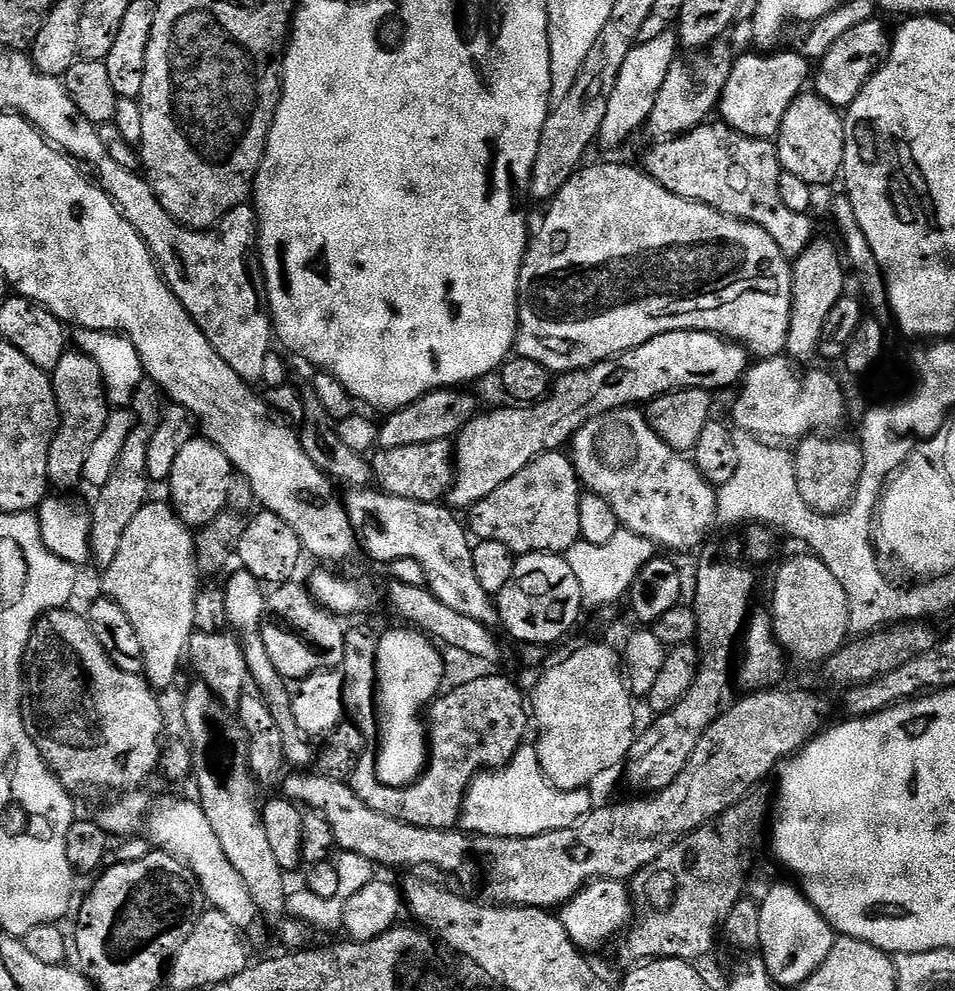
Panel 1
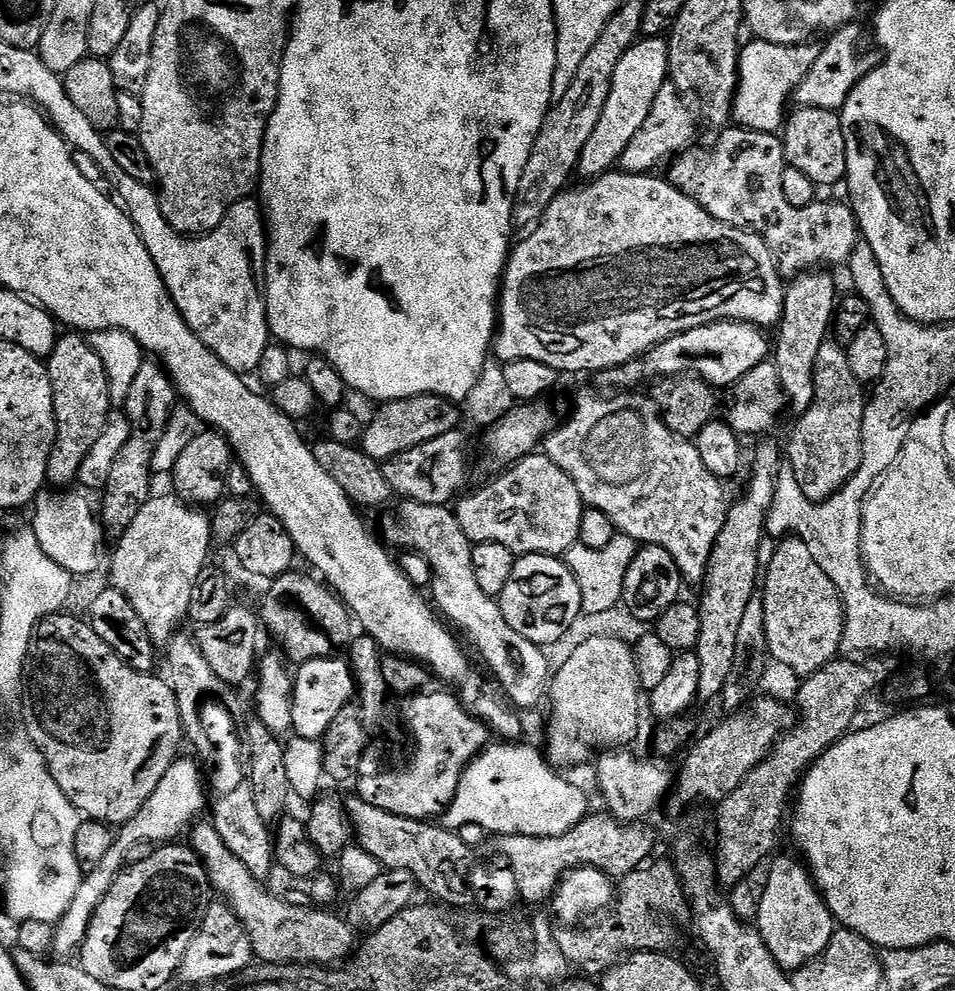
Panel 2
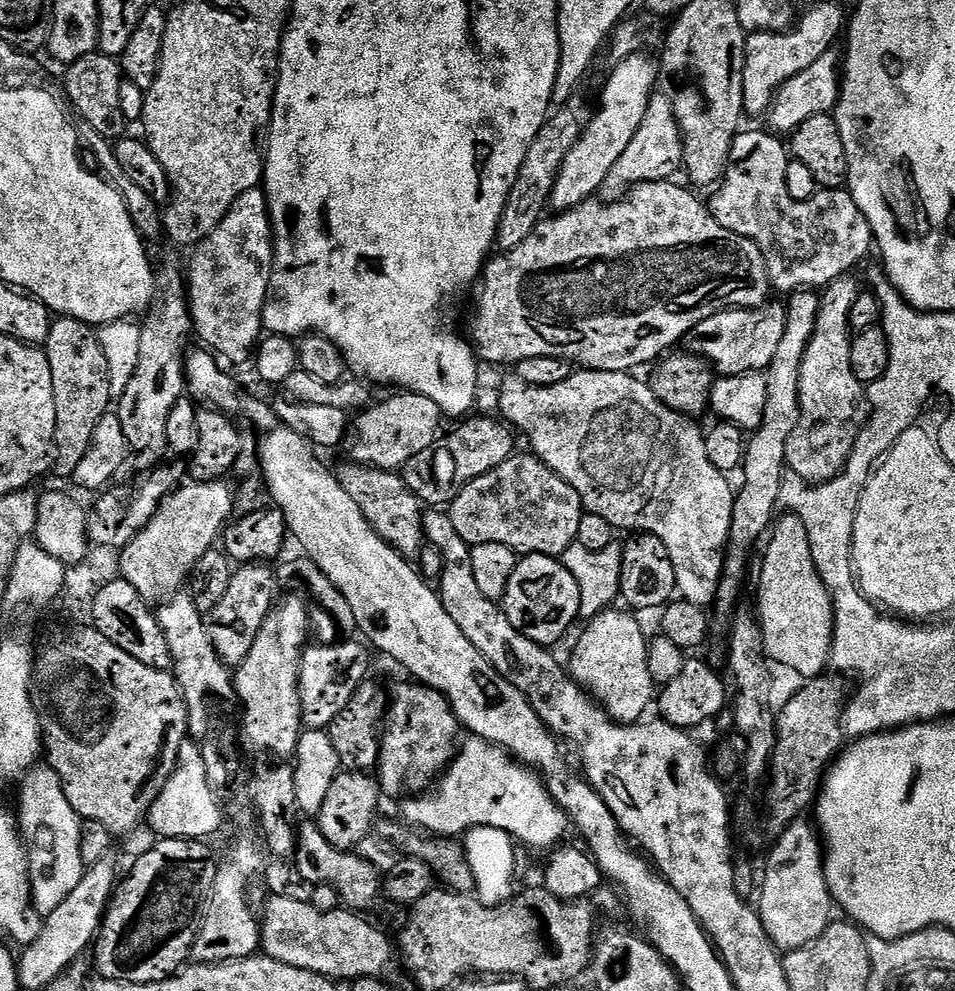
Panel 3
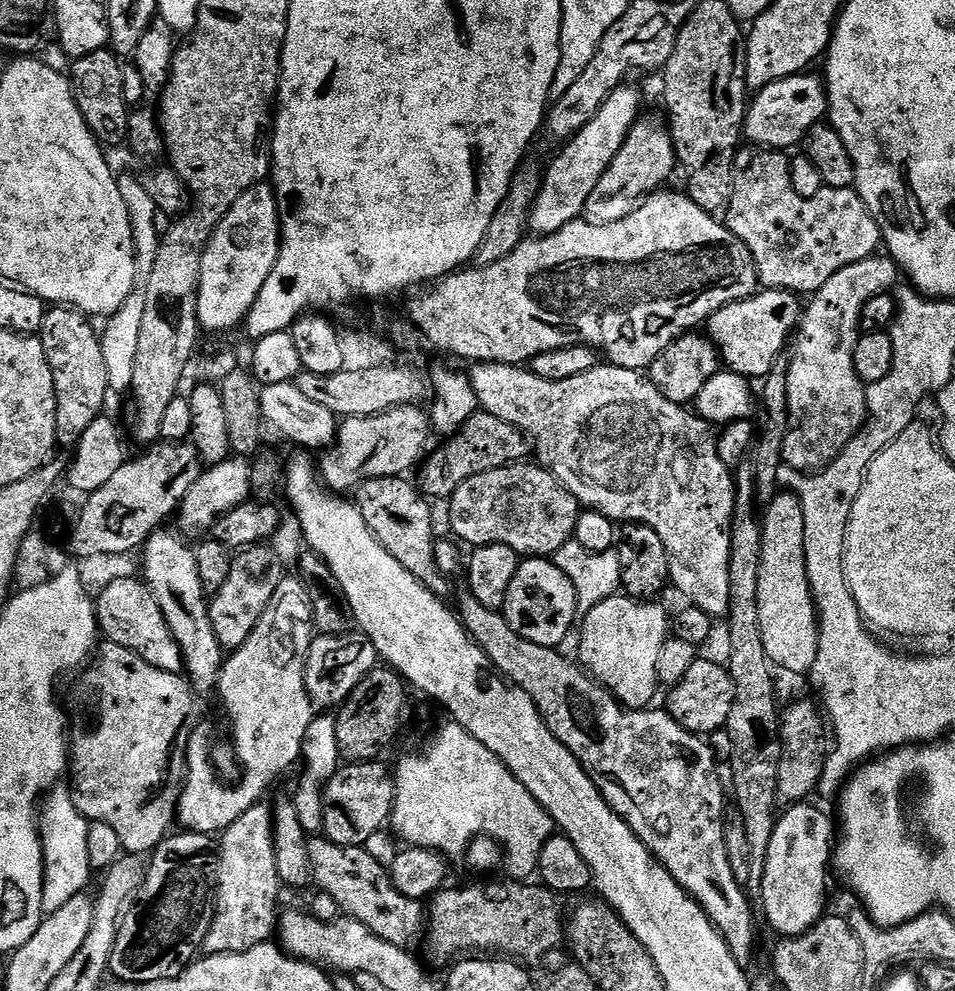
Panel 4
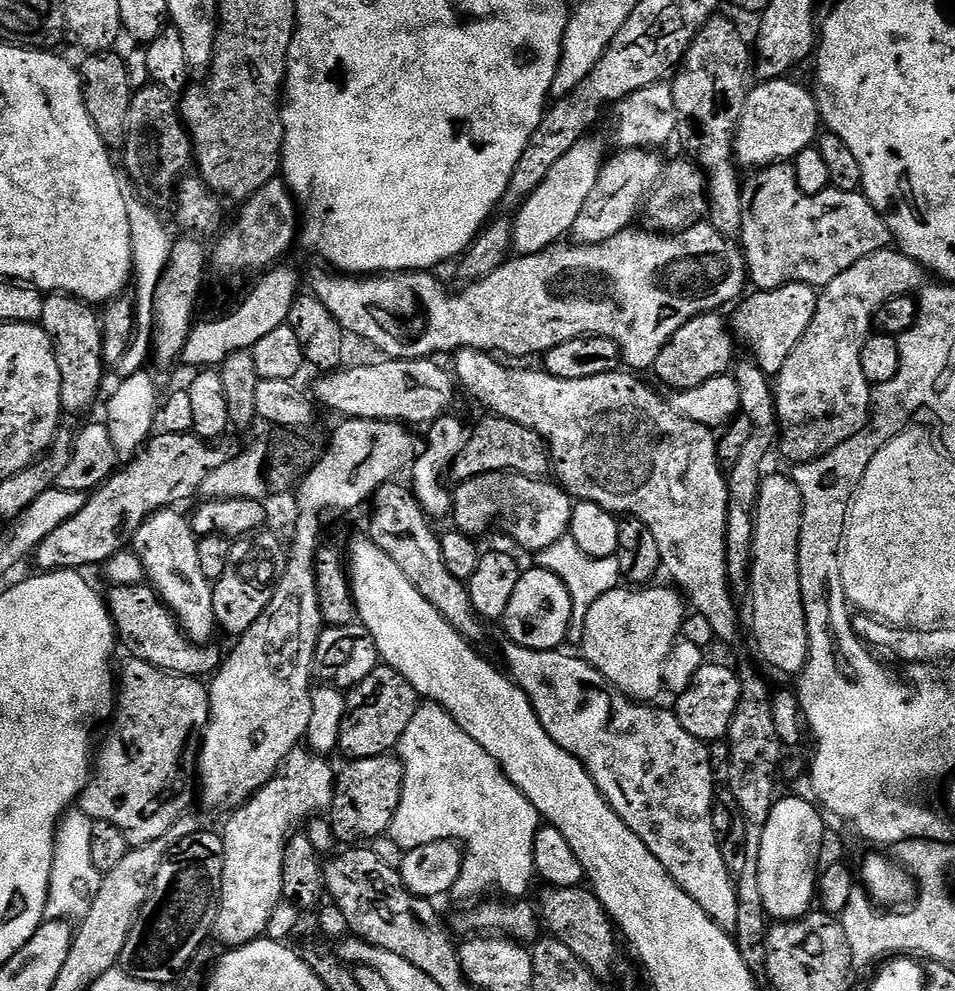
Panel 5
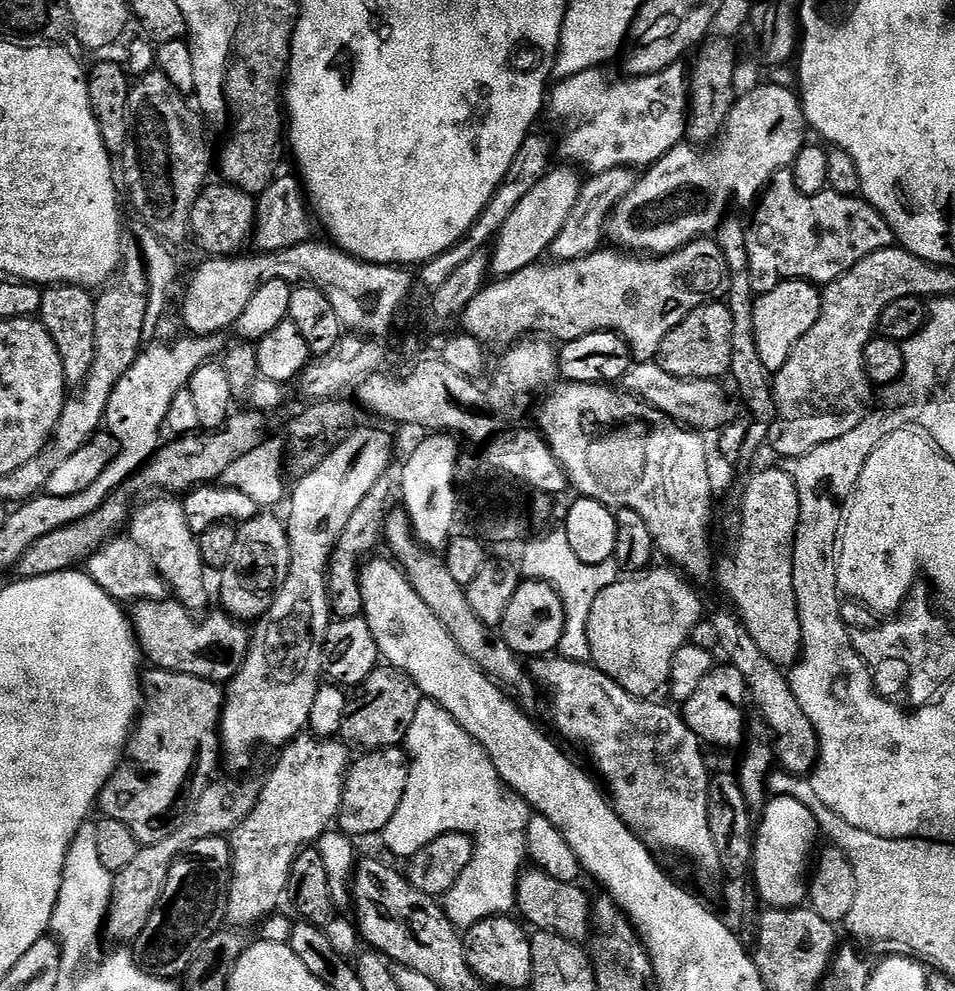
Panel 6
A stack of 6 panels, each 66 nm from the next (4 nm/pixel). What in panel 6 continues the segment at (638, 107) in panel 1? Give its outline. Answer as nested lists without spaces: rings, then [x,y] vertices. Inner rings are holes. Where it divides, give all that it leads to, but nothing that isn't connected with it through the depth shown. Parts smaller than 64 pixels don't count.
[[[556,166],[549,170],[542,182],[538,182],[538,186],[534,186],[522,202],[518,202],[510,218],[506,218],[506,226],[502,226],[490,248],[490,272],[493,277],[509,276],[537,263],[543,257],[540,255],[551,249],[554,238],[558,238],[558,230],[562,230],[566,218],[570,218],[570,210],[574,210],[574,202],[578,202],[582,187],[581,173],[575,167],[564,167],[568,168]]]

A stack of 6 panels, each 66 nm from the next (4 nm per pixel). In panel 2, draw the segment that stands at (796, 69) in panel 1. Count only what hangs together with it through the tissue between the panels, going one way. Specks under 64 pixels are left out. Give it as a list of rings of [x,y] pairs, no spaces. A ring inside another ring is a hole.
[[[755,38],[749,41],[740,50],[740,82],[736,85],[736,97],[732,103],[732,120],[741,128],[776,134],[786,123],[784,107],[788,100],[790,104],[810,66],[818,62],[821,45],[809,42],[798,46],[778,46]]]

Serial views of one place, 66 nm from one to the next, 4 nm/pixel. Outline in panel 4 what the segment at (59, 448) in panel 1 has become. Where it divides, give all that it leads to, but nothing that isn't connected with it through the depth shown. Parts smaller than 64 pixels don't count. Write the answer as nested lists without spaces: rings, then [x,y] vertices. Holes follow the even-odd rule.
[[[52,306],[45,311],[39,338],[54,374],[56,395],[56,443],[61,449],[75,449],[90,422],[105,411],[104,399],[110,396],[106,378],[106,358],[102,358],[101,333],[93,321],[71,306]]]

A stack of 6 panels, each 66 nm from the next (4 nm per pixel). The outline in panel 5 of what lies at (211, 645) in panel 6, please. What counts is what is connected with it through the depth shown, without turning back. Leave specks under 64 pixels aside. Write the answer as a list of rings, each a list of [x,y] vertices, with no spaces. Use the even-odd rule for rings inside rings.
[[[147,583],[136,585],[115,585],[111,589],[113,592],[106,596],[108,613],[112,615],[112,625],[116,628],[116,635],[119,643],[129,648],[131,655],[137,660],[145,660],[147,664],[153,664],[155,668],[160,668],[164,672],[173,672],[176,676],[194,676],[197,678],[208,678],[216,672],[222,663],[222,653],[212,648],[213,646],[201,646],[195,644],[193,640],[180,628],[180,623],[164,601],[156,595],[156,592]]]

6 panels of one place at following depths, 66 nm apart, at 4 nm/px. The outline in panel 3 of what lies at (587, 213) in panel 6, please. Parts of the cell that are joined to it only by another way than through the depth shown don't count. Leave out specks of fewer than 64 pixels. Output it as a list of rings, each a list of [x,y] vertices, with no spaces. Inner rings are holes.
[[[653,95],[650,106],[646,106],[642,126],[638,126],[638,134],[634,134],[630,146],[626,146],[622,158],[614,162],[606,182],[600,187],[599,195],[604,198],[620,198],[638,184],[671,181],[675,177],[672,175],[681,171],[683,162],[684,143],[680,137],[680,127],[674,118],[674,106],[670,106],[664,95]]]

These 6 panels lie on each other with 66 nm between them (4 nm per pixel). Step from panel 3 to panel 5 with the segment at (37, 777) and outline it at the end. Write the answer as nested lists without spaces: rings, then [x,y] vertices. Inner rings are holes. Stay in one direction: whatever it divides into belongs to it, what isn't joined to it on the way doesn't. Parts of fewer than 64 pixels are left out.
[[[79,810],[64,813],[56,826],[56,845],[50,870],[50,886],[46,898],[45,917],[49,920],[61,918],[83,917],[88,911],[94,890],[99,888],[102,874],[94,870],[94,862],[90,862],[90,830],[92,819]]]

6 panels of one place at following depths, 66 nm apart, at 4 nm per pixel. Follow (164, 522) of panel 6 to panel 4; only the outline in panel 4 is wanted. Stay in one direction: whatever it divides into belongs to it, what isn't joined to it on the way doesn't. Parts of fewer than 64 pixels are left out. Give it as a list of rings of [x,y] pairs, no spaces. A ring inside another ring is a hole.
[[[164,531],[153,532],[143,546],[142,576],[166,618],[166,626],[170,626],[170,634],[174,634],[174,642],[178,642],[193,691],[200,698],[210,695],[213,697],[222,670],[224,650],[220,647],[218,634],[214,634],[214,626],[210,622],[210,597],[204,592],[202,580],[198,576],[198,562],[193,545],[175,531]]]

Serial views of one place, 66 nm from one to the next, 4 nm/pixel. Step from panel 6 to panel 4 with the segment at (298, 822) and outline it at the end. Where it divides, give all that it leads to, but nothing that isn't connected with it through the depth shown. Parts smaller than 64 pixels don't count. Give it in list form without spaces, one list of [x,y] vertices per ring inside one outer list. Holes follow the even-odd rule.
[[[259,802],[226,829],[218,840],[220,869],[216,875],[216,909],[204,939],[203,955],[238,954],[273,939],[278,928],[276,903],[282,885],[274,866],[272,809]]]

